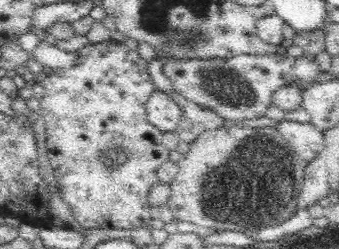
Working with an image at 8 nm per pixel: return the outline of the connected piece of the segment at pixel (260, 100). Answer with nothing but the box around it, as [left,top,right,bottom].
[161,52,320,122]

